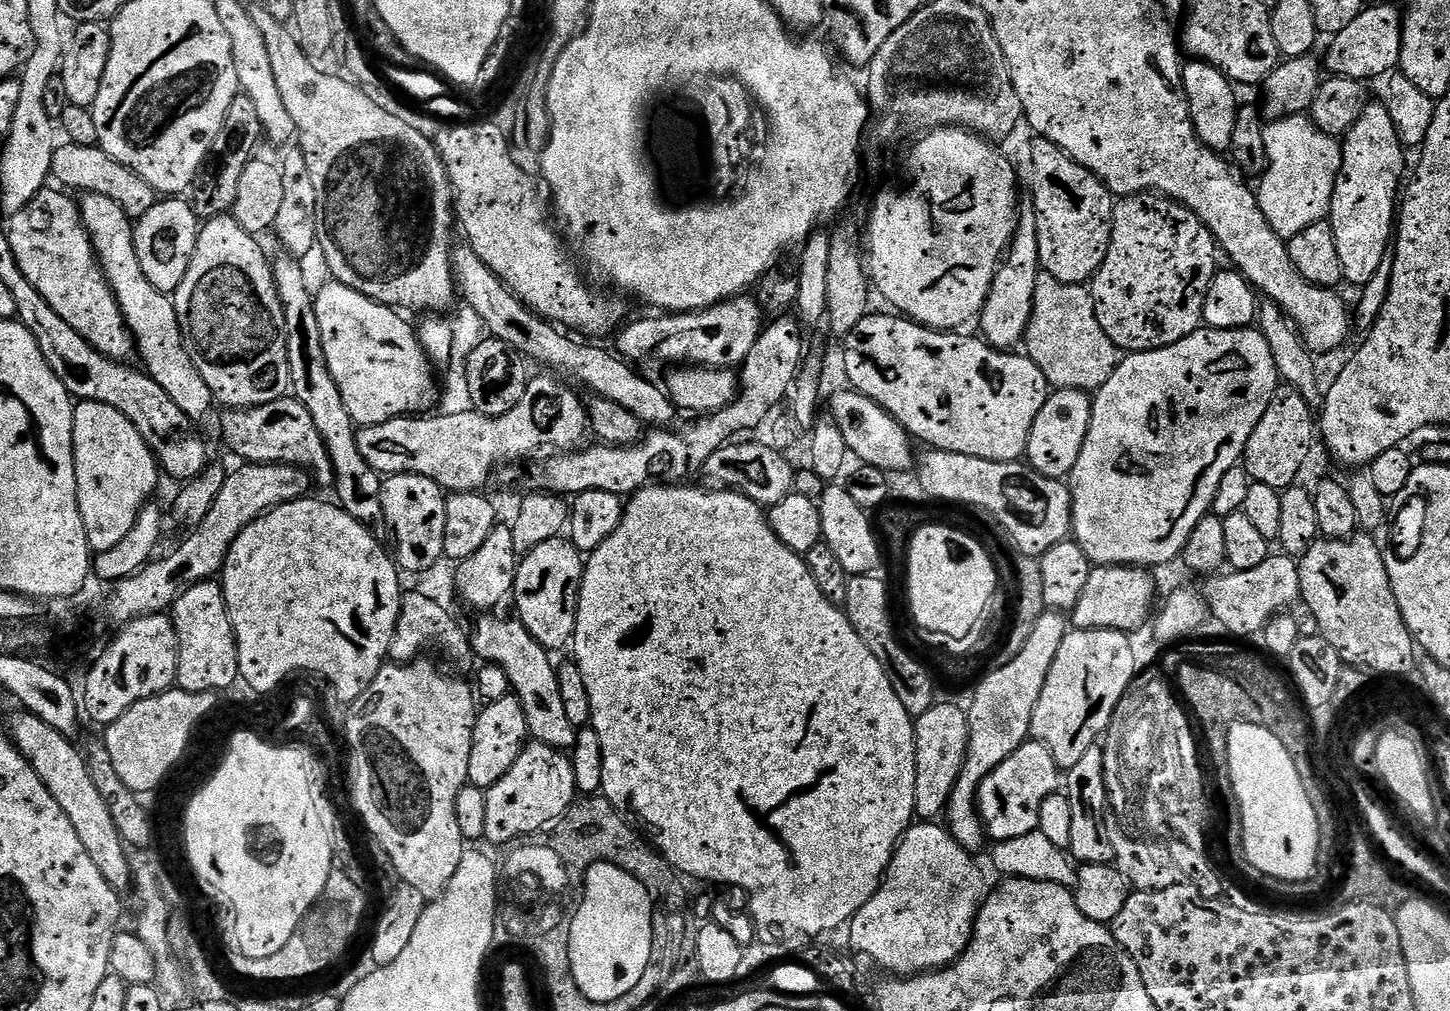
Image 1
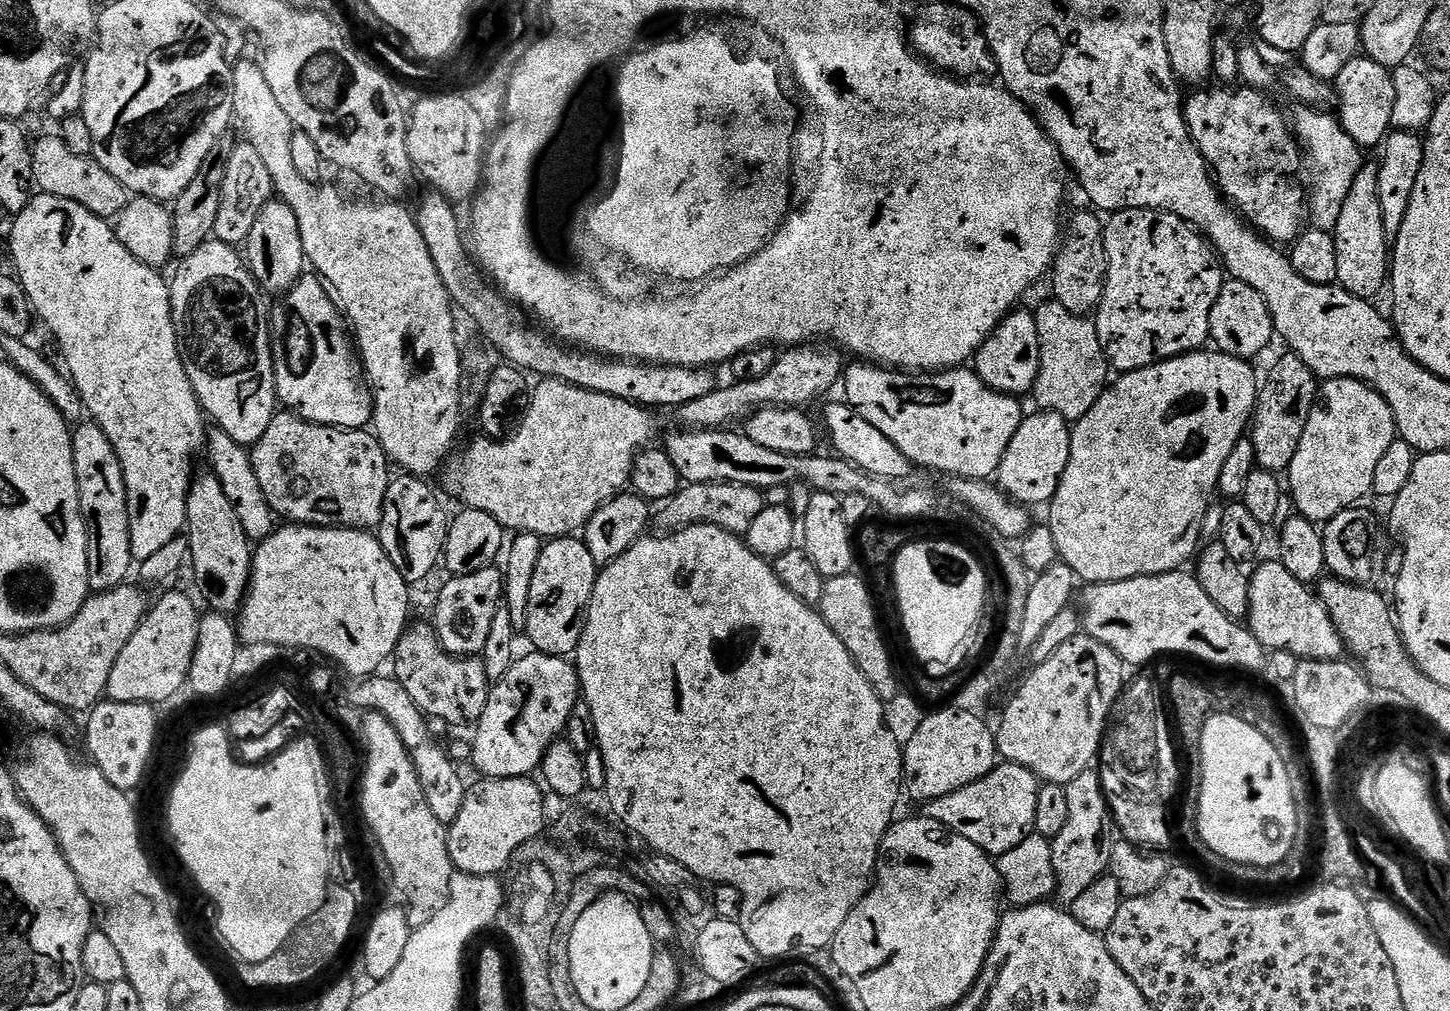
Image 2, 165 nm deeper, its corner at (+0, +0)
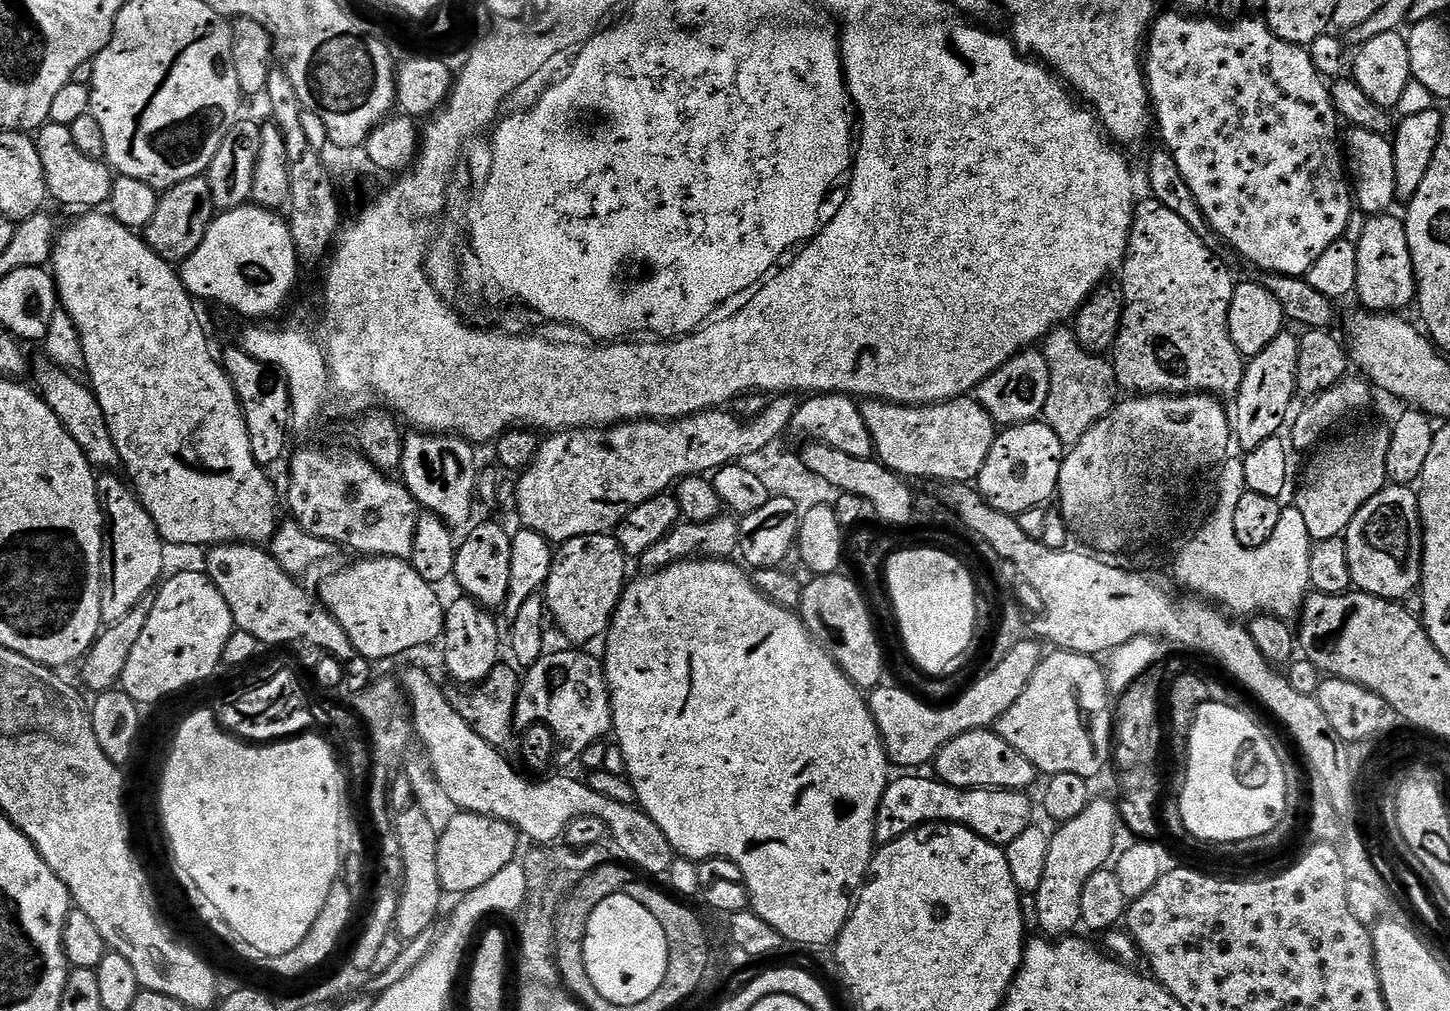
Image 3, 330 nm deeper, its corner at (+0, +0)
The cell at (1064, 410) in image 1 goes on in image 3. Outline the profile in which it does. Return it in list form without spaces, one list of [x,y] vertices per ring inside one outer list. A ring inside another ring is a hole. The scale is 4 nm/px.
[[[1029,422],[1027,424],[1013,424],[1005,427],[990,446],[990,454],[986,454],[986,462],[982,466],[978,477],[978,491],[981,498],[994,510],[1005,512],[1008,516],[1018,517],[1024,511],[1047,505],[1047,500],[1057,495],[1060,467],[1066,455],[1066,446],[1054,434],[1054,430],[1043,422]]]

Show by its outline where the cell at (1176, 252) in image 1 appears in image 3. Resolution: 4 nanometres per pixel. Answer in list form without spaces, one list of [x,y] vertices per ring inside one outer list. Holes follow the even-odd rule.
[[[1155,198],[1141,199],[1136,205],[1136,212],[1132,216],[1132,229],[1130,230],[1130,238],[1128,239],[1128,255],[1124,257],[1122,265],[1122,273],[1124,272],[1124,288],[1122,287],[1122,295],[1124,297],[1124,312],[1122,314],[1122,322],[1120,323],[1120,333],[1116,335],[1116,344],[1113,346],[1110,359],[1112,368],[1116,372],[1116,382],[1121,389],[1124,388],[1128,394],[1211,394],[1217,398],[1235,397],[1236,391],[1242,386],[1242,378],[1246,367],[1245,357],[1240,355],[1238,346],[1234,346],[1234,338],[1230,338],[1230,326],[1228,319],[1230,318],[1230,302],[1232,295],[1236,289],[1236,284],[1232,276],[1228,273],[1228,268],[1208,249],[1208,240],[1190,226],[1186,226],[1186,222],[1182,222],[1182,218],[1178,218],[1178,214],[1174,214],[1174,210],[1166,210],[1166,206],[1162,206]]]

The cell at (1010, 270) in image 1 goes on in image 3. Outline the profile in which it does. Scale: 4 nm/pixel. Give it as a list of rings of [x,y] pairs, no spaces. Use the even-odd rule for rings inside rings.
[[[1035,347],[1025,348],[1013,360],[1007,360],[1001,368],[994,370],[976,389],[975,400],[990,414],[1000,426],[1027,424],[1035,421],[1046,406],[1050,394],[1050,366],[1043,351]]]

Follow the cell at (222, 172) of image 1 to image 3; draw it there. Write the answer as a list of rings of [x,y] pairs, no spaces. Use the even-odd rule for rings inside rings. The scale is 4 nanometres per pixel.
[[[207,175],[195,176],[186,182],[178,182],[174,187],[167,189],[160,196],[158,210],[154,210],[154,218],[150,218],[147,228],[143,229],[143,239],[152,247],[154,254],[158,254],[173,266],[184,263],[198,246],[202,246],[202,238],[206,238],[206,230],[212,225],[218,210],[214,206],[214,194],[210,194],[210,182]]]

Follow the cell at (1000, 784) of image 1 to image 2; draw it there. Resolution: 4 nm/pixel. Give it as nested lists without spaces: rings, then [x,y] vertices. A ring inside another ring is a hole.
[[[1000,762],[993,772],[986,774],[986,778],[954,794],[927,801],[926,814],[932,820],[942,822],[953,832],[970,838],[970,842],[998,858],[1006,850],[1014,850],[1018,842],[1036,832],[1041,791],[1040,776],[1027,765]]]

